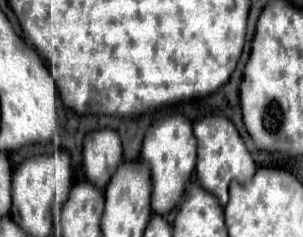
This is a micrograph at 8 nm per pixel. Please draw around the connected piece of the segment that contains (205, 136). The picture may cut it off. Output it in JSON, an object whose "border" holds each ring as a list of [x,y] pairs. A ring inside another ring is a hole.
{"border":[[[204,116],[196,120],[194,134],[198,140],[198,160],[196,160],[196,178],[200,180],[200,186],[218,198],[222,206],[228,202],[228,184],[232,180],[248,180],[256,172],[256,162],[252,154],[248,152],[240,132],[226,116]]]}

